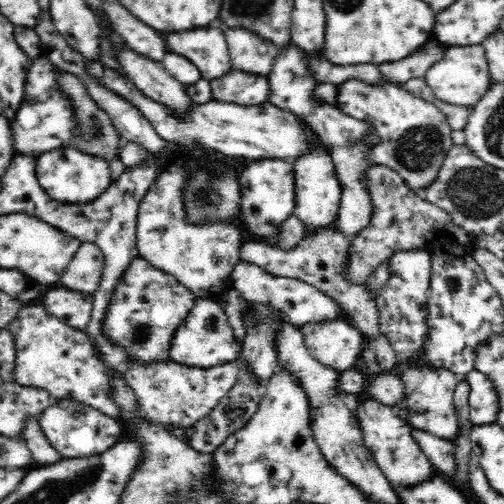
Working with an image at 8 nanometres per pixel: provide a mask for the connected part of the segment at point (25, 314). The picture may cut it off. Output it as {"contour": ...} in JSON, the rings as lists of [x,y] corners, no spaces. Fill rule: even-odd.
{"contour":[[[41,303],[27,304],[19,310],[18,315],[6,328],[14,337],[16,344],[16,368],[14,368],[14,381],[24,386],[36,386],[50,393],[54,400],[70,399],[97,408],[100,412],[117,419],[120,410],[108,393],[108,376],[112,369],[94,352],[94,344],[85,331],[68,326],[62,320],[48,314]]]}

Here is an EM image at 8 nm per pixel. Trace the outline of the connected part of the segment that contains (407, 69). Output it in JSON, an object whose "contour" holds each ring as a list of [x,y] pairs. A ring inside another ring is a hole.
{"contour":[[[437,37],[429,39],[423,46],[396,62],[385,62],[379,66],[380,72],[394,83],[404,84],[412,78],[424,77],[427,70],[445,55],[447,46]]]}

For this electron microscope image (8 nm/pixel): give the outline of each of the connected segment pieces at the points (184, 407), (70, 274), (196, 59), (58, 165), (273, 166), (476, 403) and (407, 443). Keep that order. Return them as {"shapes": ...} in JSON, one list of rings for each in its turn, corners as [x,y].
{"shapes":[[[[126,361],[123,377],[137,394],[141,411],[152,423],[186,429],[196,425],[238,382],[240,364],[236,361],[211,368],[188,366],[173,361],[164,364],[139,364]]],[[[82,244],[58,282],[66,289],[93,294],[100,286],[104,267],[105,256],[100,247]]],[[[196,28],[174,32],[166,38],[168,51],[186,56],[199,68],[202,79],[210,81],[232,71],[227,40],[218,28]]],[[[72,147],[54,149],[41,154],[36,160],[35,167],[40,186],[49,197],[64,204],[92,202],[112,184],[108,161],[86,155]]],[[[276,157],[253,159],[239,174],[241,184],[241,216],[246,228],[259,240],[272,240],[280,232],[278,226],[295,214],[294,169],[290,160]]],[[[472,369],[464,380],[470,385],[470,419],[474,425],[497,423],[498,393],[484,373]]],[[[365,395],[358,396],[357,400],[356,415],[365,446],[368,447],[380,470],[392,484],[414,486],[438,475],[429,458],[414,440],[413,429],[406,420],[398,417],[394,407],[383,405],[376,399],[365,398]]]]}

